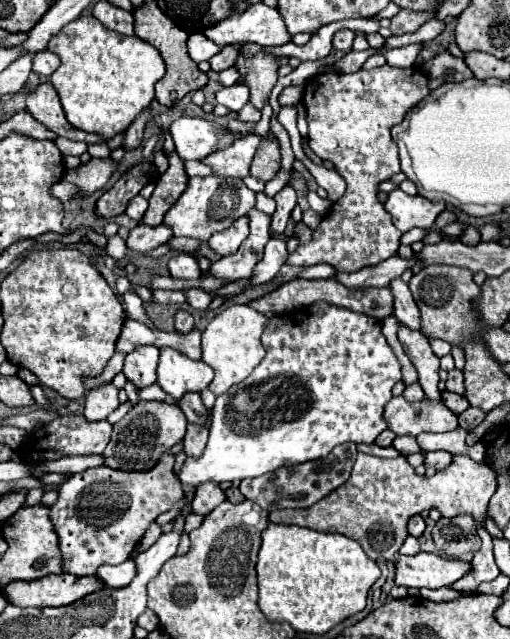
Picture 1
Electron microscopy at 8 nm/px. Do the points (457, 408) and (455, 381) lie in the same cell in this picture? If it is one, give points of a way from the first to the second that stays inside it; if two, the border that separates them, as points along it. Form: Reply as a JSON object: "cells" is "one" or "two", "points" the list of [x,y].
{"cells":"two","points":[[446,390],[449,390],[450,392],[455,392],[459,395],[464,395]]}

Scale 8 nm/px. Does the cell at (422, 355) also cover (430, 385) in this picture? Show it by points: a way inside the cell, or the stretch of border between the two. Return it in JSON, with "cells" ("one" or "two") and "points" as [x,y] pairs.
{"cells":"one","points":[[426,370]]}

